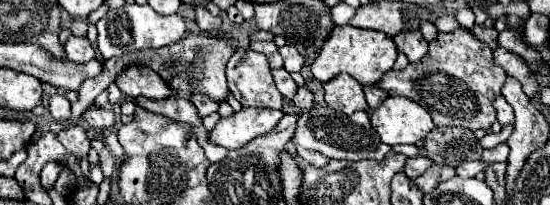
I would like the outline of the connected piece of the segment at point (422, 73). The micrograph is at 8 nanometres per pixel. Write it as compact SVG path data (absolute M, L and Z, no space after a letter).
M457 30L457 32L449 32L449 34L441 34L437 42L429 44L429 52L423 60L419 60L417 64L409 64L405 70L397 72L397 70L389 70L385 72L385 76L377 82L379 88L385 88L389 92L389 96L405 96L417 104L421 104L433 118L435 126L461 126L467 128L471 132L483 128L491 128L491 124L495 122L495 106L493 100L497 96L501 96L501 86L505 84L505 72L503 68L493 64L493 52L489 48L485 48L481 44L481 40L477 40L469 30Z

